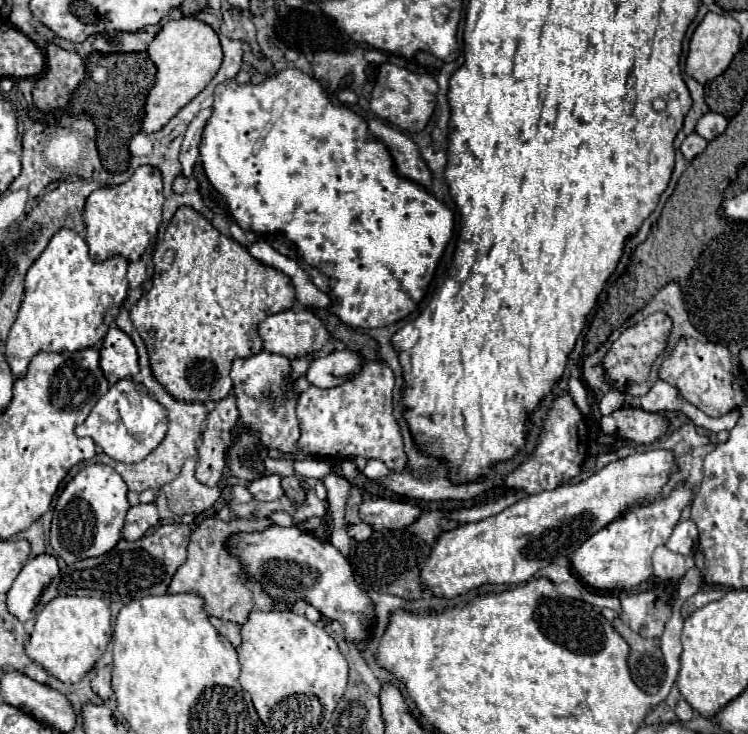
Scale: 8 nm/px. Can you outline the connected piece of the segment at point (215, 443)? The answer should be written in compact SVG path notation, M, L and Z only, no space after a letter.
M235 395L215 403L215 409L207 417L203 431L203 443L199 445L195 477L207 487L217 487L221 475L227 471L227 447L231 443L231 429L239 421Z

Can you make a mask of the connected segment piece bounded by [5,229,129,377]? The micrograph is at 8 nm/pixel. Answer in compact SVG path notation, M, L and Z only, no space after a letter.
M73 229L57 231L25 277L25 297L5 343L5 357L7 363L11 365L13 375L23 377L27 373L31 357L39 351L59 351L59 353L77 351L101 343L109 325L115 321L123 305L123 299L127 297L127 277L125 277L127 265L129 261L119 255L105 261L93 261L89 257L87 241L77 231Z

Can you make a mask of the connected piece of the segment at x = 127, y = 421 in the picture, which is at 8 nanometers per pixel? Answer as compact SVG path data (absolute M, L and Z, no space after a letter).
M121 379L97 401L83 425L75 427L79 437L91 437L105 455L123 463L137 463L145 459L163 439L167 431L165 407L147 395L145 387L137 387L133 379Z

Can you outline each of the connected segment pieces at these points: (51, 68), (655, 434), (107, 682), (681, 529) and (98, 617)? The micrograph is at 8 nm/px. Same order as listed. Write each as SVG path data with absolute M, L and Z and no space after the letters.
M55 45L47 47L47 67L35 79L33 101L39 109L59 109L63 107L73 89L83 81L85 65L77 53L63 51Z
M623 407L623 409L617 409L611 415L603 417L601 429L605 433L615 433L621 439L631 439L635 443L649 445L667 433L669 419L659 413Z
M101 667L101 669L97 669L97 675L95 675L93 681L91 681L91 689L93 689L103 701L107 701L107 699L113 695L113 689L111 689L111 667Z
M687 519L687 521L677 523L677 527L673 529L673 533L671 533L665 547L669 551L681 553L681 555L693 555L695 549L697 549L697 543L699 543L697 525L691 519Z
M57 597L49 601L37 615L35 631L25 647L27 655L45 667L63 683L81 681L93 665L103 657L111 641L111 613L109 605L97 597Z

